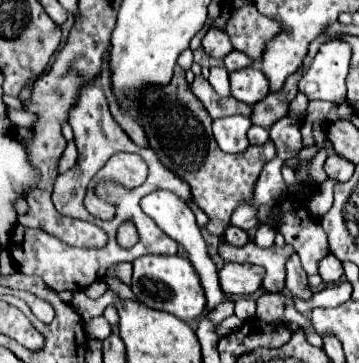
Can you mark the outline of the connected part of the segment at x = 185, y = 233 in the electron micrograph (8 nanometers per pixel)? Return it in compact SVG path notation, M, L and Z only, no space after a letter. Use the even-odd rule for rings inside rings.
M156 190L156 192L152 192L152 194L148 194L148 196L142 198L140 208L142 208L170 238L174 238L174 240L186 250L190 264L194 266L194 270L198 272L198 276L200 276L200 280L202 280L202 288L204 288L206 302L208 302L206 308L208 308L208 310L214 310L218 304L222 304L222 302L224 302L224 292L222 292L220 282L218 282L218 268L216 268L216 264L212 262L212 258L210 258L210 254L208 254L206 242L204 242L204 238L202 238L202 230L198 228L196 218L194 218L194 212L190 210L190 206L184 204L178 196L174 196L174 194L168 192L168 190Z

